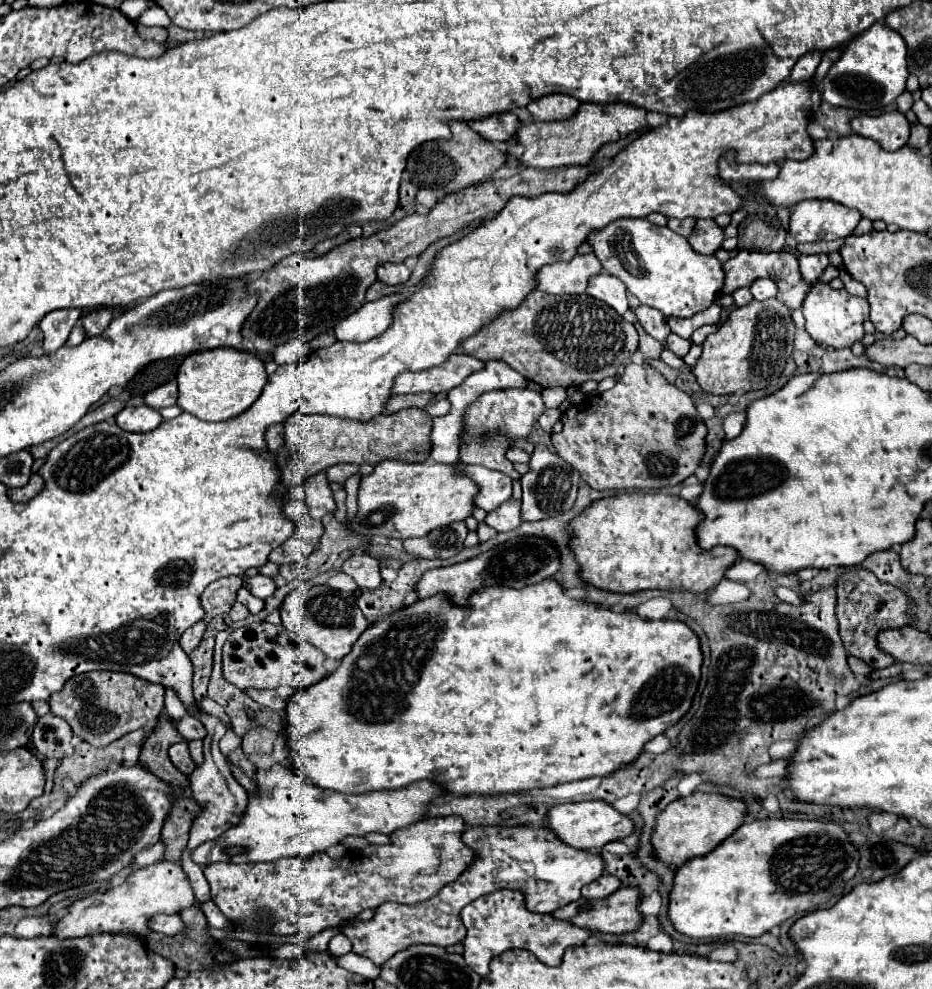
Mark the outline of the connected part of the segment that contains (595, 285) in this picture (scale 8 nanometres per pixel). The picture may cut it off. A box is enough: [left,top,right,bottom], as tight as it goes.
[587,273,629,315]

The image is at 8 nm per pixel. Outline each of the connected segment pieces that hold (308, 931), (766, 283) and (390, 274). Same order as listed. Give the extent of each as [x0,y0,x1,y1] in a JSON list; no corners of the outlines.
[[203,815,475,937],[751,279,777,301],[377,263,411,285]]

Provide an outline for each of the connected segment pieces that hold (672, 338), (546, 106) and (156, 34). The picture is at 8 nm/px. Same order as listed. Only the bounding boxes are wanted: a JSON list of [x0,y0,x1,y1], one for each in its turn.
[[665,333,691,357],[527,95,579,121],[133,21,167,43]]

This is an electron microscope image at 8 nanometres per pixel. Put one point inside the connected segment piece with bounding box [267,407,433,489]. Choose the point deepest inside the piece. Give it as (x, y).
(317, 441)

